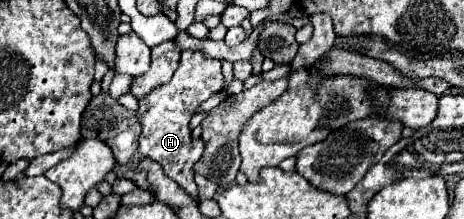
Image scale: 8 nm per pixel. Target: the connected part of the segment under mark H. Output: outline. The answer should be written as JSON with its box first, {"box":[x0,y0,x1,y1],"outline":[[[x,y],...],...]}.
{"box":[112,50,224,200],"outline":[[[200,50],[182,51],[180,66],[174,72],[174,76],[170,78],[170,82],[154,88],[150,94],[146,94],[144,98],[138,100],[136,118],[142,126],[140,138],[138,138],[138,150],[132,156],[132,162],[128,162],[124,166],[120,162],[116,162],[112,172],[118,178],[128,178],[138,188],[154,194],[154,188],[148,182],[146,172],[138,170],[140,162],[144,158],[150,158],[150,160],[158,162],[162,166],[164,174],[168,178],[172,178],[192,200],[198,200],[198,186],[194,182],[194,164],[200,160],[204,146],[200,140],[192,138],[192,130],[188,124],[190,124],[190,118],[196,114],[198,106],[204,100],[208,100],[212,94],[218,94],[224,88],[224,76],[222,76],[220,66],[222,66],[220,60],[214,60]]]}

